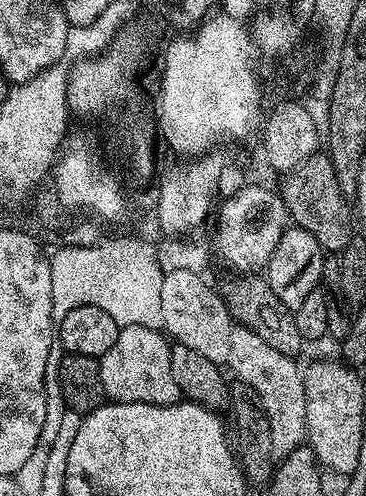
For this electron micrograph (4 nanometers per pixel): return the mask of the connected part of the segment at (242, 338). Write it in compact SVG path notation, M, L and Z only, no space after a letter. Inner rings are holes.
M240 325L234 326L227 352L227 367L237 374L236 378L240 382L251 385L251 389L257 395L257 400L261 403L261 408L271 425L271 449L277 457L291 454L296 447L302 446L305 439L305 380L302 368L297 368L297 362L296 358L271 349L271 345L267 345L267 341L259 337L259 333Z

